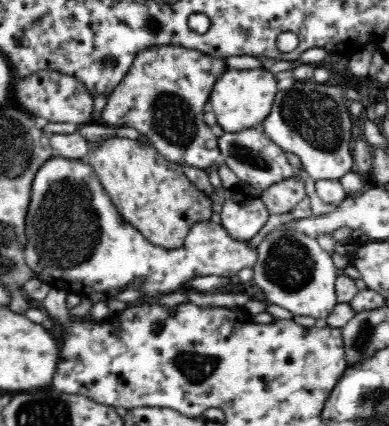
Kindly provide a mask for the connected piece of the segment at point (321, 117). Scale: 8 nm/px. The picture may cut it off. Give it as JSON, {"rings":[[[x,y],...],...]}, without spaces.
{"rings":[[[311,80],[295,82],[277,91],[271,112],[262,120],[264,133],[285,152],[299,156],[307,174],[315,180],[339,179],[353,172],[351,122],[345,96],[337,86]]]}

